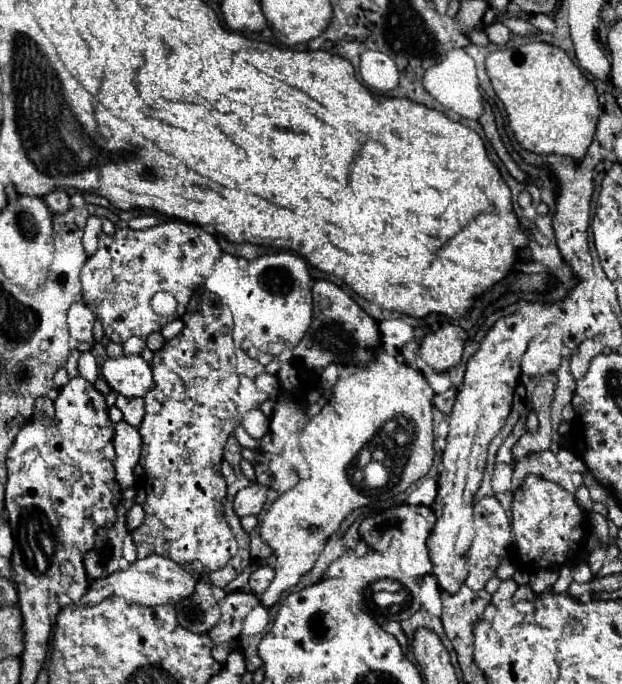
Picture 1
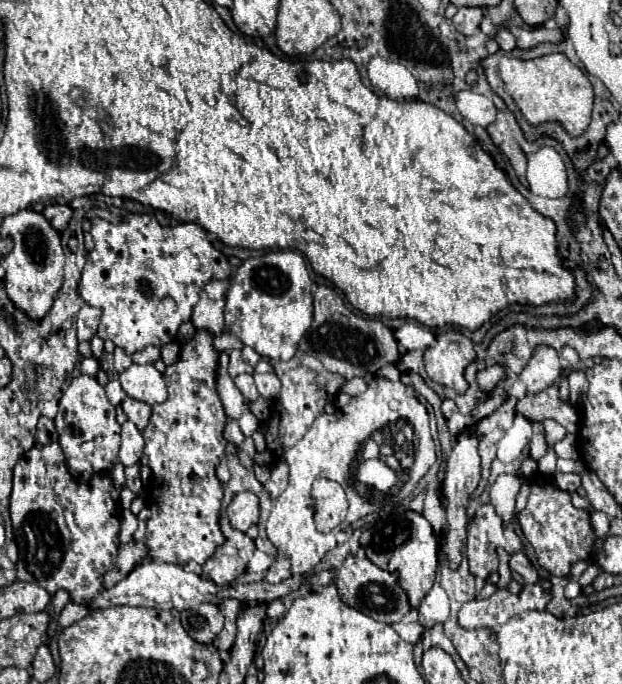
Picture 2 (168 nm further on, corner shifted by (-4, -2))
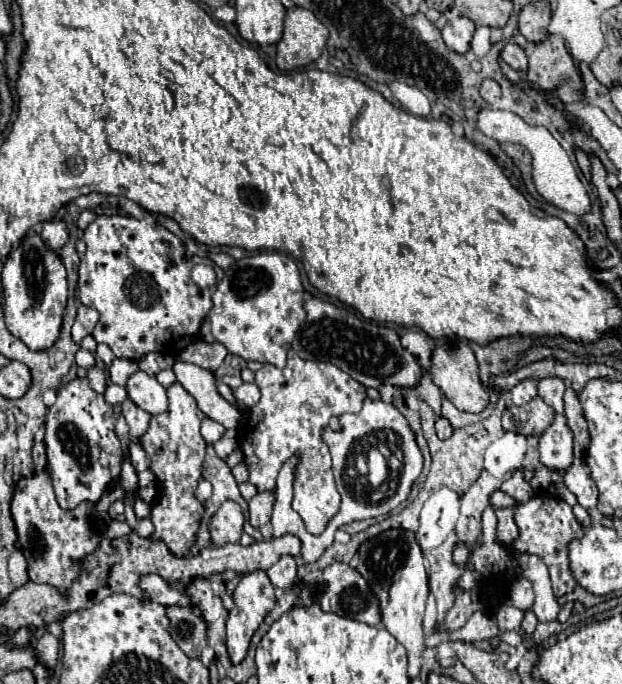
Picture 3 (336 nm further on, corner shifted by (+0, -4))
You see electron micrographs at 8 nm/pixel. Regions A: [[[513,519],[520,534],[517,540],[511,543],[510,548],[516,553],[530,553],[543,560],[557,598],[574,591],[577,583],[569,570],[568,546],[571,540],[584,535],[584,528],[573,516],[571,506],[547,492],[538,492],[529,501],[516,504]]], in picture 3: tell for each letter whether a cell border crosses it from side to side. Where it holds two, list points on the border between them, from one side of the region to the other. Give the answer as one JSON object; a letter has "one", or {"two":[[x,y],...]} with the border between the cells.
{"A":"one"}

